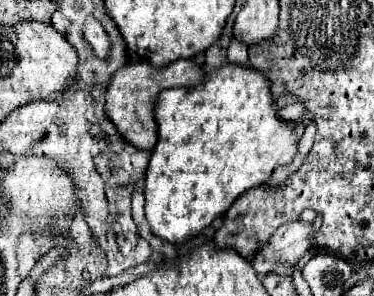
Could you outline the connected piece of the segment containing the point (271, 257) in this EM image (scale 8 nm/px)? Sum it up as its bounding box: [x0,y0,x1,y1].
[254,221,314,275]

